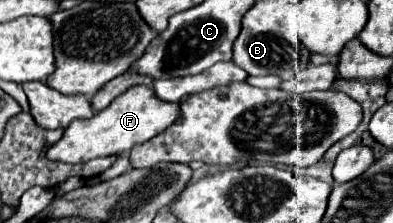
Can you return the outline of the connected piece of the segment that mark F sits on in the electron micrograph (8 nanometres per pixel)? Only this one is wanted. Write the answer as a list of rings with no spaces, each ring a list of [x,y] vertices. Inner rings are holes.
[[[135,85],[127,89],[123,95],[119,95],[107,109],[95,113],[91,119],[71,121],[61,141],[57,141],[47,149],[47,157],[63,163],[85,163],[97,157],[121,155],[129,151],[135,143],[145,143],[147,139],[153,139],[157,133],[171,127],[179,117],[181,117],[179,103],[159,101],[159,97],[155,97],[151,87]]]

